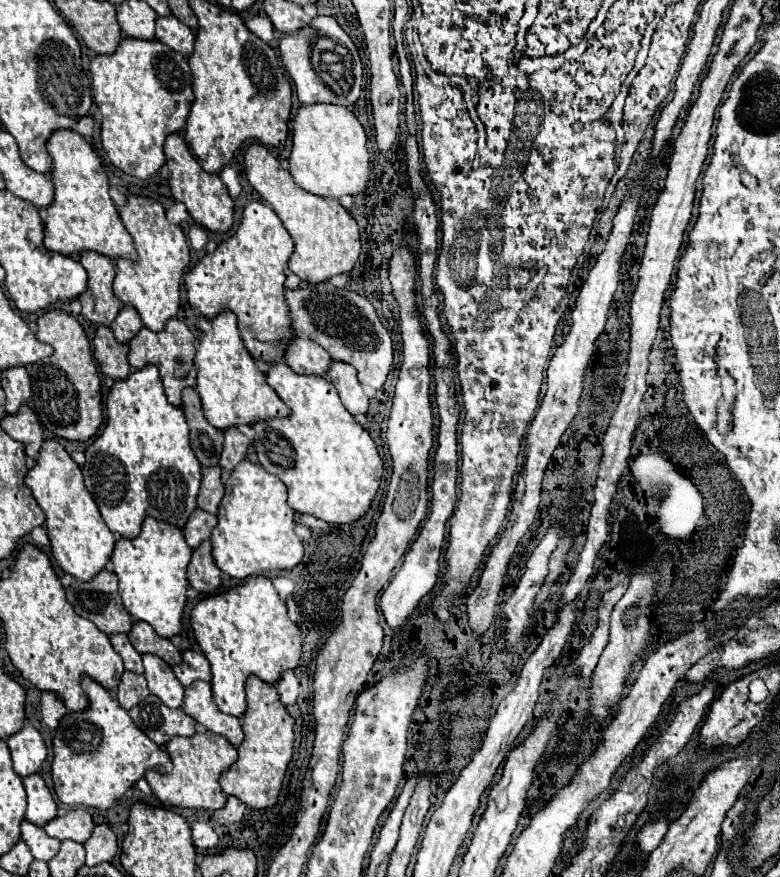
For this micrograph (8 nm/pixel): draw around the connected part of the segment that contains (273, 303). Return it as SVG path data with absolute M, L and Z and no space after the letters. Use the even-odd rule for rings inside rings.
M248 203L234 235L222 241L214 253L206 253L186 273L184 285L190 305L198 307L200 313L210 319L228 307L238 317L238 331L252 357L266 363L282 359L282 349L294 335L282 293L288 269L286 261L292 251L294 241L278 215L266 203Z

